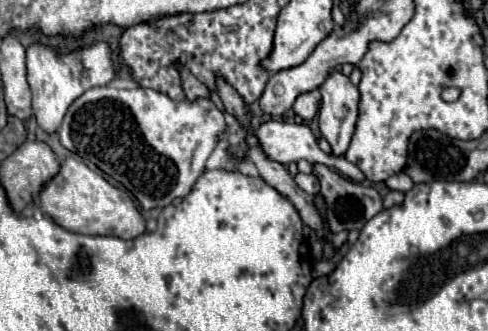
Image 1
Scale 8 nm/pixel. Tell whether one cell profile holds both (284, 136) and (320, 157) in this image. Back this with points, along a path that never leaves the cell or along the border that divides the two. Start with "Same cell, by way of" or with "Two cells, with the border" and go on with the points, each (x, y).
Same cell, by way of (290, 147)

